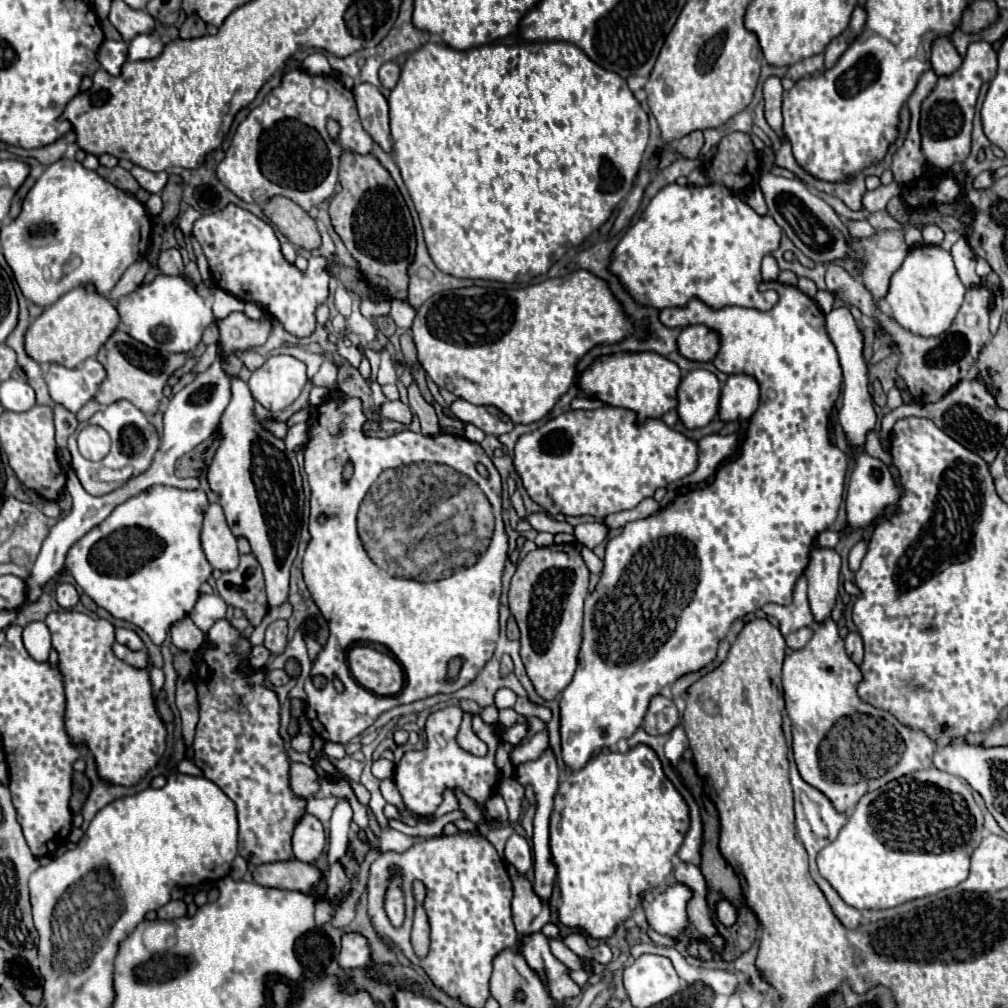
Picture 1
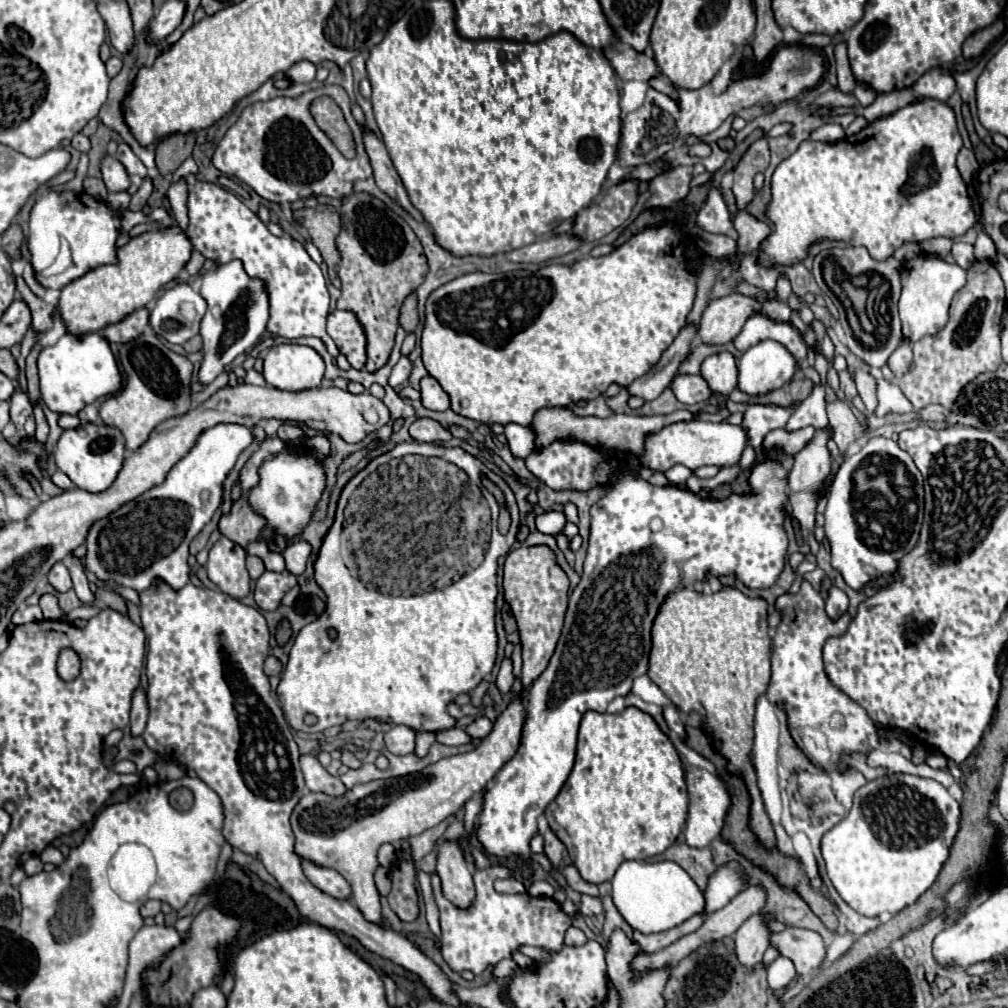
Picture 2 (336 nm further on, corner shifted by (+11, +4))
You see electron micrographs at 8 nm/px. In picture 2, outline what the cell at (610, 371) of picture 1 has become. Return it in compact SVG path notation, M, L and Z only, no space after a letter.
M678 374L670 386L676 394L676 398L684 404L698 404L698 402L706 402L714 396L714 392L710 390L708 382L702 376L684 376Z

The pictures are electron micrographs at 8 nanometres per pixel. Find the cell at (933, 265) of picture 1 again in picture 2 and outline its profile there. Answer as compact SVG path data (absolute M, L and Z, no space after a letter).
M920 254L914 260L904 262L902 268L902 296L900 296L900 318L904 338L910 342L920 340L922 336L936 334L948 322L948 308L954 294L966 284L966 270L958 264L950 264L942 258Z

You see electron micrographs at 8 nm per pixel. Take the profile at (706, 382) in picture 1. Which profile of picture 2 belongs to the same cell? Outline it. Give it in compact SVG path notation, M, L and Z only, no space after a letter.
M720 352L702 362L702 376L718 394L730 394L736 388L736 358L730 352Z

